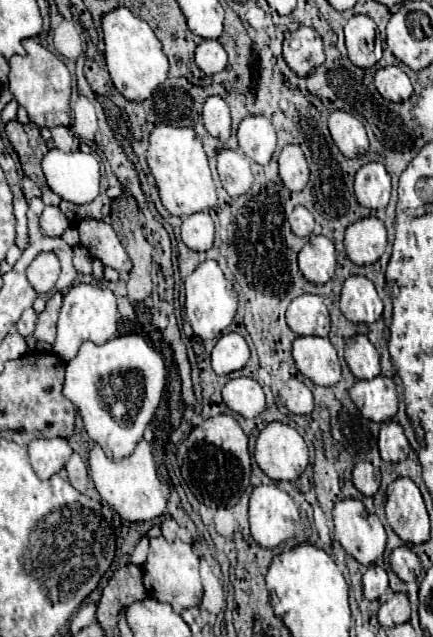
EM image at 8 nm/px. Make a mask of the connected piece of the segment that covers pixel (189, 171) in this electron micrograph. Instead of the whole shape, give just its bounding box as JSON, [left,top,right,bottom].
[147,125,217,215]

